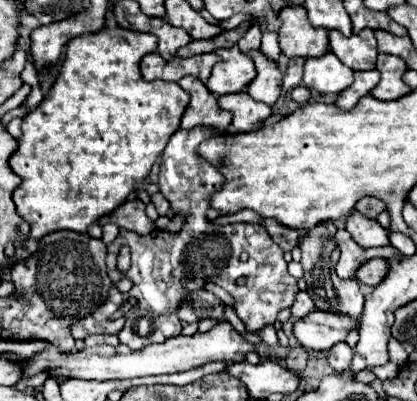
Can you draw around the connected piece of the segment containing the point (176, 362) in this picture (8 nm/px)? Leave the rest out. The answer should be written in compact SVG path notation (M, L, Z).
M229 322L217 324L213 330L207 334L197 332L195 336L175 336L169 338L163 344L149 344L143 350L131 350L125 348L125 344L119 346L93 346L93 348L83 348L75 354L65 354L59 352L55 346L51 346L47 352L41 352L27 362L23 362L23 378L35 376L39 370L49 368L53 376L61 378L83 378L83 380L121 380L121 378L137 378L137 376L149 376L149 374L171 374L171 372L185 372L197 366L203 366L207 362L241 362L245 360L245 354L249 350L255 350L251 342L247 342Z

